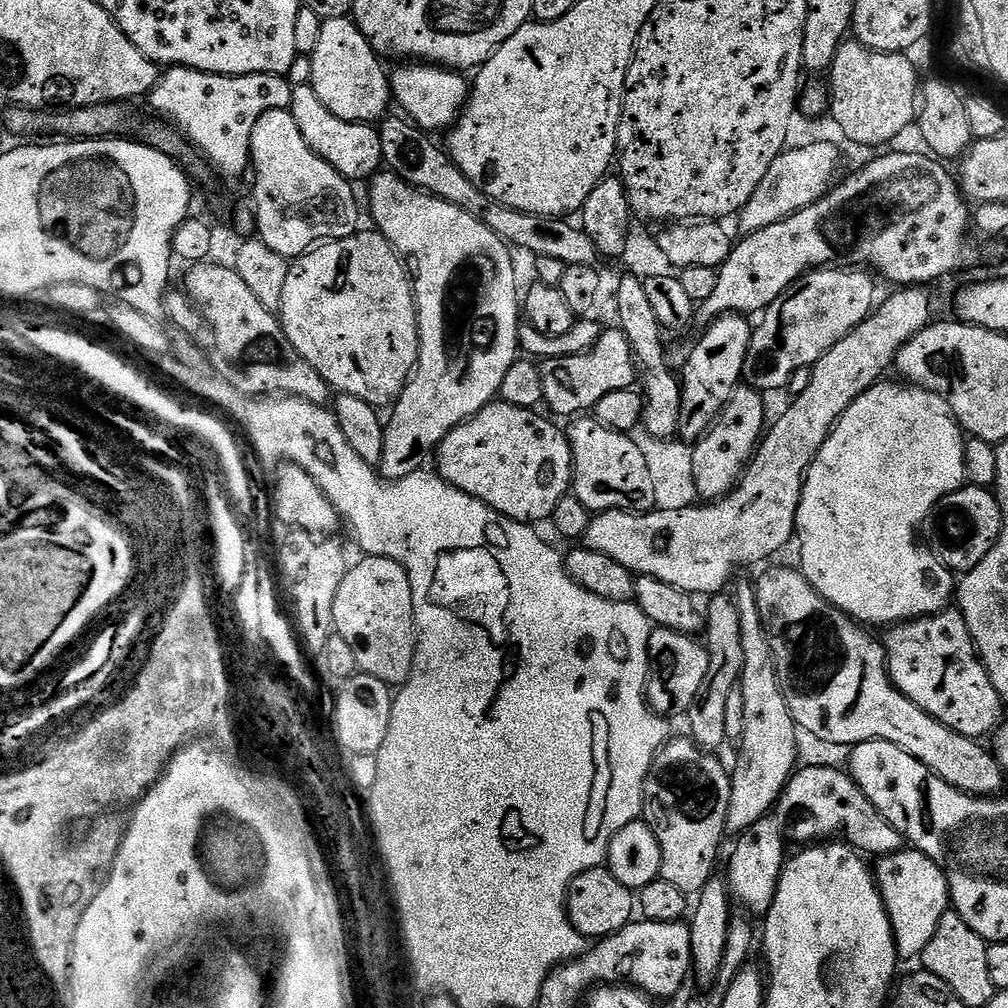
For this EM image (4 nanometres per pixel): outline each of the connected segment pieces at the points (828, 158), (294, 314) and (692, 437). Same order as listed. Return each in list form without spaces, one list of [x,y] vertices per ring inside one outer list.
[[[820,140],[798,148],[785,149],[774,160],[766,178],[738,214],[738,221],[745,235],[756,233],[766,226],[776,225],[786,217],[801,212],[806,206],[820,201],[835,183],[836,170],[840,162],[840,150],[832,142]]]
[[[375,230],[330,240],[295,257],[287,265],[278,309],[280,325],[294,350],[328,383],[329,389],[352,396],[362,404],[391,405],[408,385],[420,353],[420,323],[416,321],[416,298],[403,260],[387,238]]]
[[[744,314],[719,316],[711,321],[704,337],[692,348],[684,364],[680,385],[680,422],[678,436],[681,441],[695,442],[705,436],[731,398],[733,390],[741,387],[746,354],[750,350],[753,325]]]

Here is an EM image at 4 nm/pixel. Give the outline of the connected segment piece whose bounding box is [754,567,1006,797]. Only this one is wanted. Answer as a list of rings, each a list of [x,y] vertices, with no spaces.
[[[772,568],[760,581],[755,581],[758,614],[774,654],[776,673],[780,679],[780,689],[786,698],[786,706],[796,720],[801,733],[809,732],[824,744],[848,744],[855,746],[871,740],[885,740],[918,758],[935,776],[942,778],[950,786],[971,796],[990,796],[1003,793],[1006,773],[1000,768],[995,755],[983,748],[980,740],[950,730],[942,726],[926,710],[922,710],[910,698],[906,698],[892,683],[888,675],[888,654],[879,639],[871,636],[867,627],[861,626],[838,610],[810,582],[804,573],[792,568]]]

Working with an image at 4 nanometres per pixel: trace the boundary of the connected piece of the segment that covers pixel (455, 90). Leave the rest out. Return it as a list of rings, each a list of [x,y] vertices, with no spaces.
[[[408,62],[390,76],[395,103],[400,103],[399,111],[417,128],[429,133],[447,130],[457,123],[464,105],[468,103],[469,81],[463,80],[459,71],[442,68],[423,62]]]

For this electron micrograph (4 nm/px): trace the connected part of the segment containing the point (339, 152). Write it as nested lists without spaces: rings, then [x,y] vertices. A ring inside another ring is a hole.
[[[311,83],[298,84],[292,89],[292,107],[290,109],[302,138],[306,138],[306,146],[315,154],[317,161],[329,164],[345,176],[349,182],[356,180],[371,181],[384,164],[382,154],[382,138],[379,127],[358,122],[346,122],[338,118],[338,114],[330,114],[326,105],[314,94]]]

